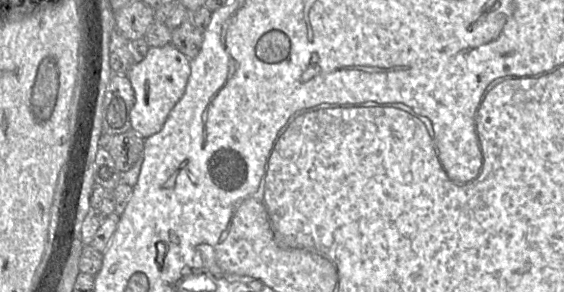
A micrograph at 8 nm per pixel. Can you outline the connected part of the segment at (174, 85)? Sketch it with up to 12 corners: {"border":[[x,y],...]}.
{"border":[[150,47],[127,73],[132,130],[160,132],[182,98],[191,60]]}

